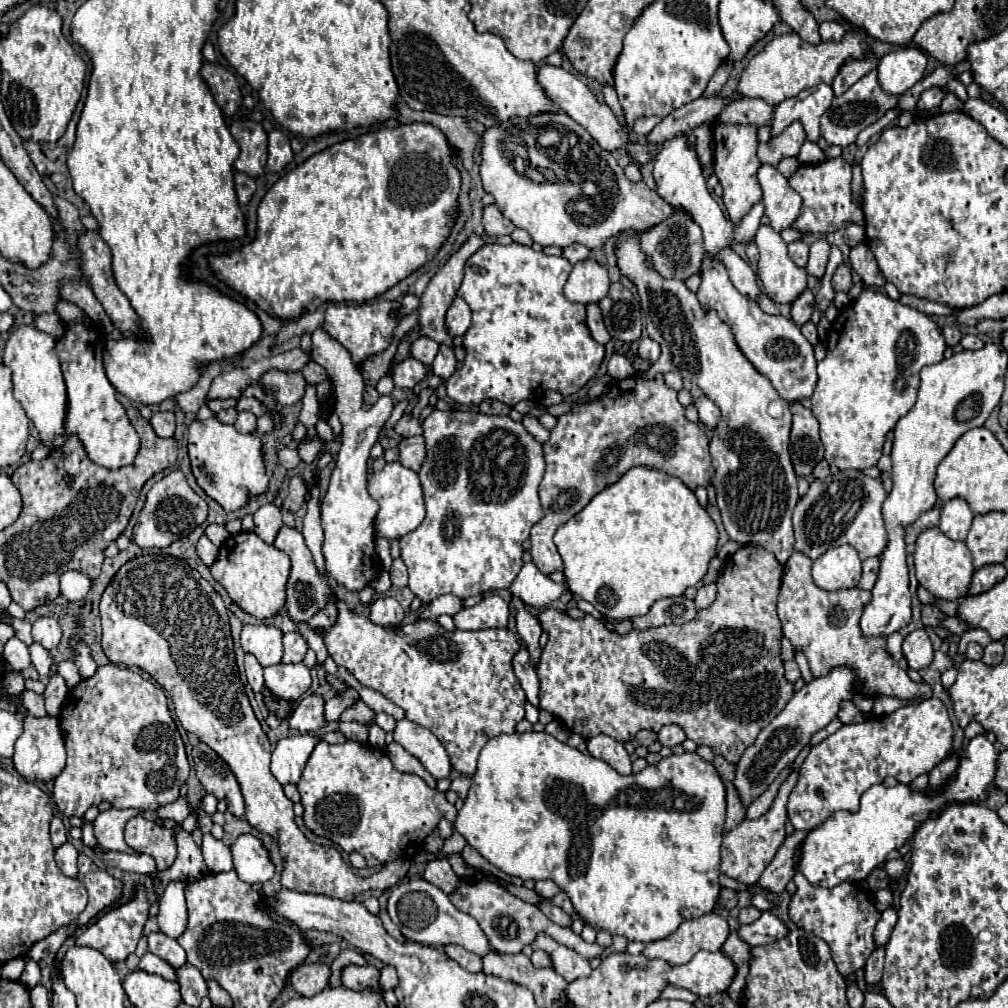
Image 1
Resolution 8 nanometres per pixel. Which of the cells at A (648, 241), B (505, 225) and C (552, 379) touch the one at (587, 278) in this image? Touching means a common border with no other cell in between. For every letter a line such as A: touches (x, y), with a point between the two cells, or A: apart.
A: apart
B: apart
C: touches (565, 294)

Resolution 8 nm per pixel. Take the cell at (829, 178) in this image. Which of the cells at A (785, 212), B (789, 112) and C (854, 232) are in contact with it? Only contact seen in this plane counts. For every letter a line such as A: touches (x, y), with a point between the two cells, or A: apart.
A: touches (801, 199)
B: apart
C: touches (851, 222)

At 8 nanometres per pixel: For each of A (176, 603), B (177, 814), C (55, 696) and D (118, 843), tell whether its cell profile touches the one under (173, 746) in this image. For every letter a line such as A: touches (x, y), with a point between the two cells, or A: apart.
A: touches (128, 666)
B: touches (166, 803)
C: touches (62, 703)
D: touches (125, 808)

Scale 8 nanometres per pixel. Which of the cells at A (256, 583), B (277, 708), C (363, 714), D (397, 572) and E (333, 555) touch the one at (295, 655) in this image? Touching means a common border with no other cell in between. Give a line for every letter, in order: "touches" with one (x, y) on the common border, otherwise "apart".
A: apart
B: apart
C: apart
D: apart
E: apart

